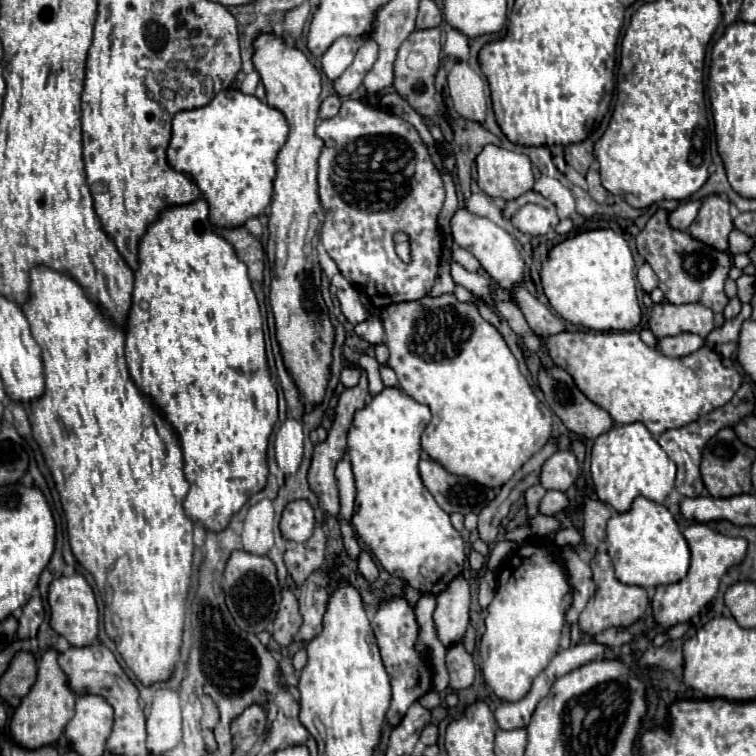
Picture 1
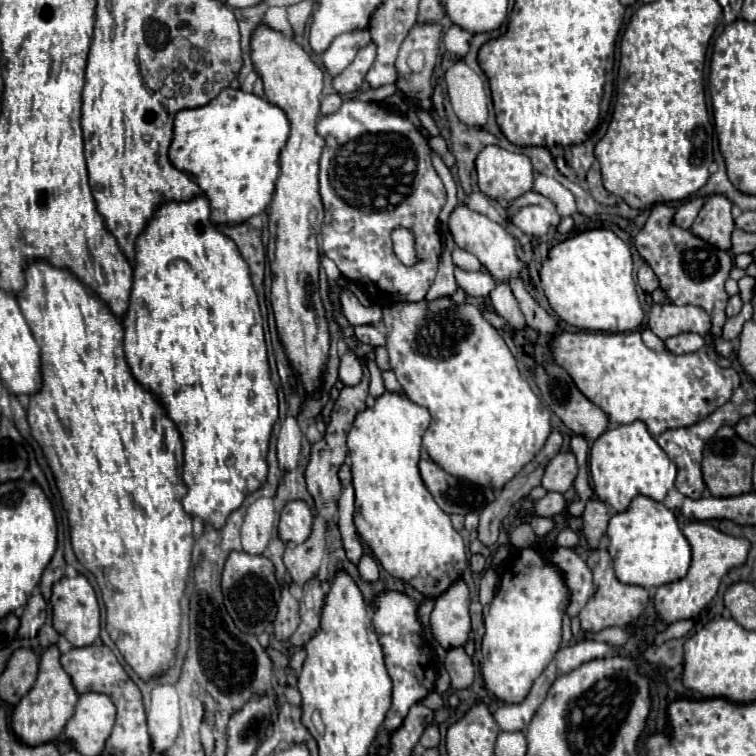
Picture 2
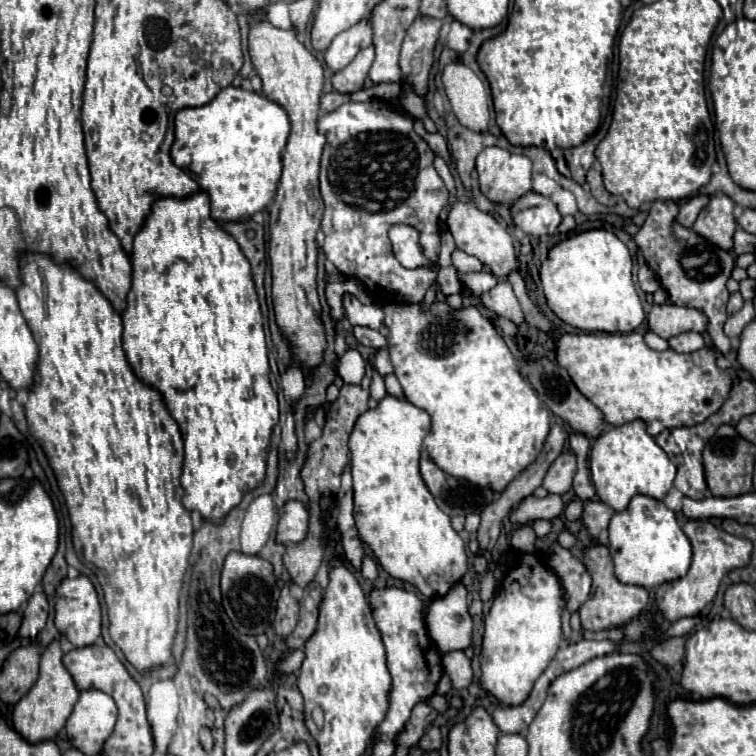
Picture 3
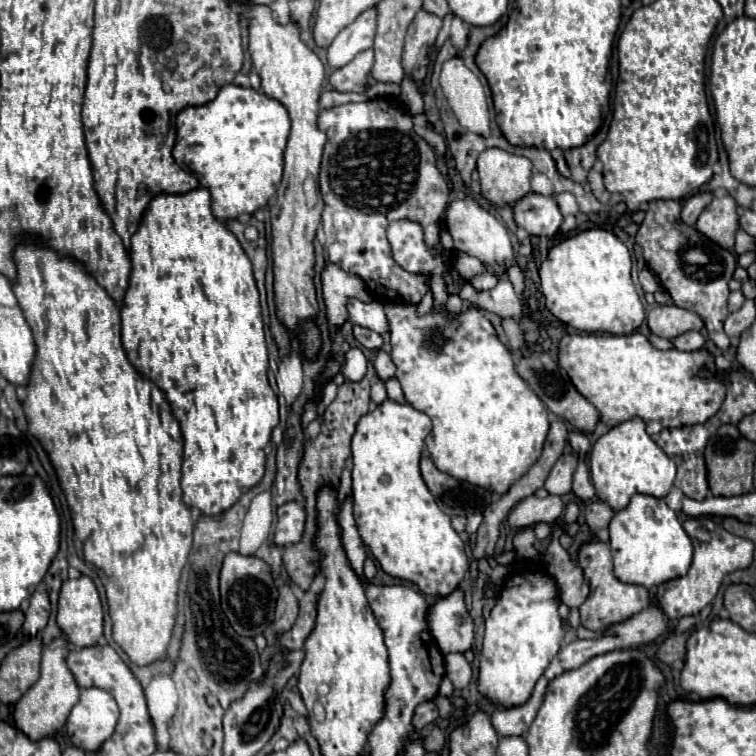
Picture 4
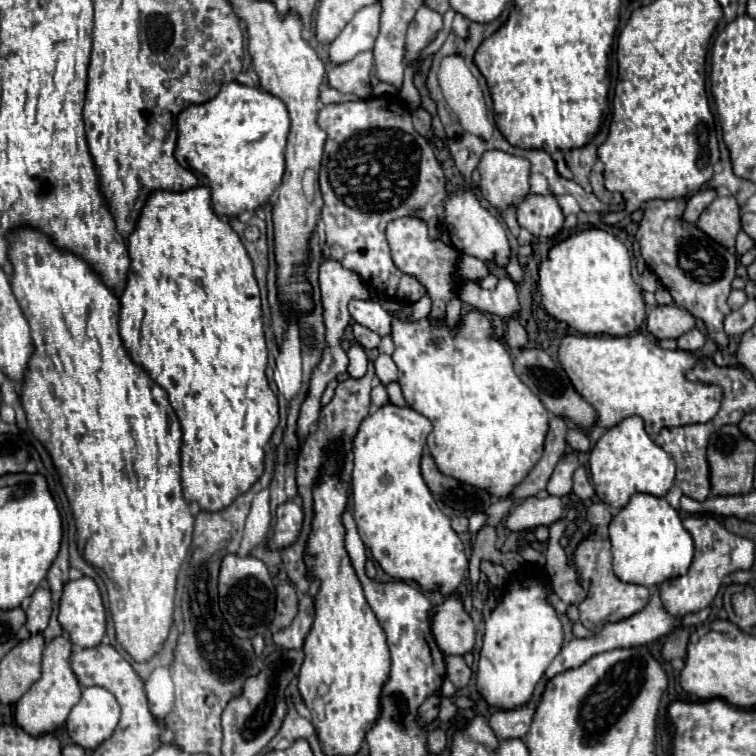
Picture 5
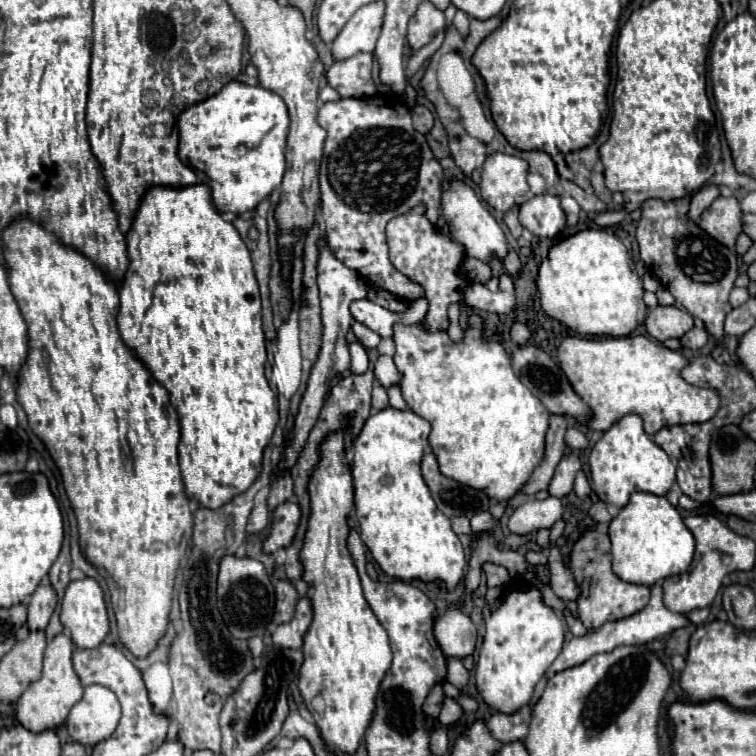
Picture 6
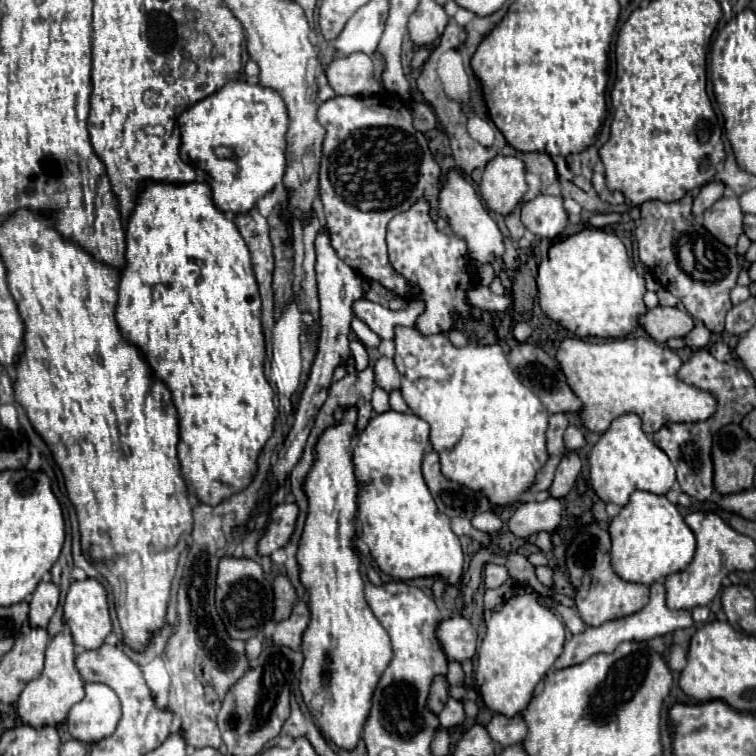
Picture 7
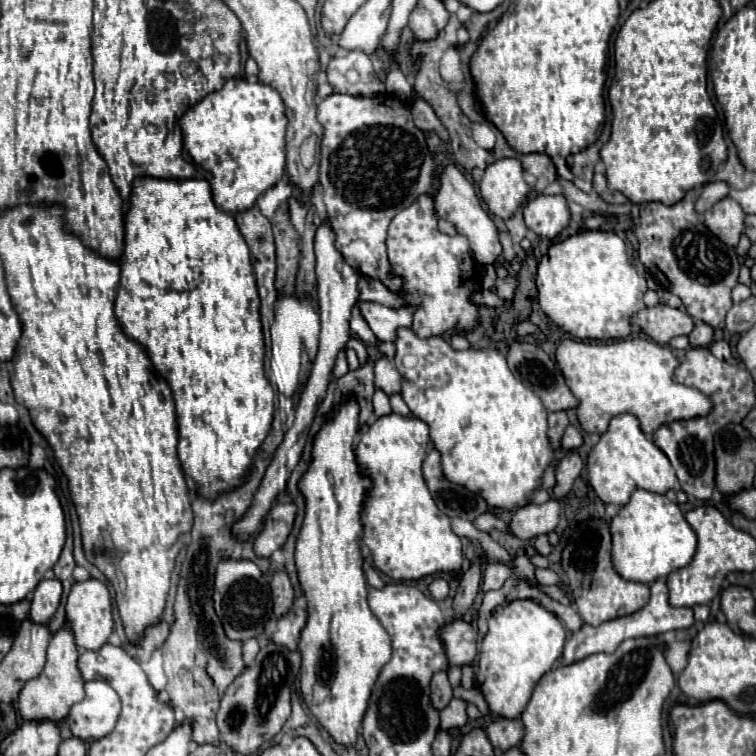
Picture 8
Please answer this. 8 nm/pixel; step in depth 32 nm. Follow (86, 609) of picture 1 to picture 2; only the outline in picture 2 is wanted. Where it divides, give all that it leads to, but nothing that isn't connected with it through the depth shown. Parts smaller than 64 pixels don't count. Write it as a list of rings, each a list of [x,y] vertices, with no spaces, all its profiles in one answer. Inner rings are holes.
[[[78,574],[76,578],[62,578],[54,584],[52,592],[52,610],[54,610],[54,628],[66,636],[72,646],[90,646],[100,636],[100,606],[96,592],[90,586],[88,578]]]

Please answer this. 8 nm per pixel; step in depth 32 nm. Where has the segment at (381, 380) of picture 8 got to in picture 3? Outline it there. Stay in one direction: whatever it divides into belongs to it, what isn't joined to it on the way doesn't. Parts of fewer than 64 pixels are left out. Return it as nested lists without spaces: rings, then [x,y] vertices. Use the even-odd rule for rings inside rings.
[[[380,348],[376,352],[376,360],[374,360],[374,368],[378,370],[380,376],[388,376],[394,372],[392,368],[392,362],[390,362],[390,356],[388,356],[388,350],[386,348]]]

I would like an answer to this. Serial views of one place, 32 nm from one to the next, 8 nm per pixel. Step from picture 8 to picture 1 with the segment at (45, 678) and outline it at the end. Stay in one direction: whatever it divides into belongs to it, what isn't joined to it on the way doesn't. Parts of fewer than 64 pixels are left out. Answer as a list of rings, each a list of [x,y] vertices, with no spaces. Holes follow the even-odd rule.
[[[50,648],[40,660],[36,684],[12,714],[12,720],[10,720],[12,740],[18,746],[30,748],[30,750],[54,744],[64,732],[64,726],[68,724],[68,720],[74,716],[74,702],[76,702],[76,696],[72,688],[68,688],[68,678],[64,676],[64,672],[60,672],[58,652]]]

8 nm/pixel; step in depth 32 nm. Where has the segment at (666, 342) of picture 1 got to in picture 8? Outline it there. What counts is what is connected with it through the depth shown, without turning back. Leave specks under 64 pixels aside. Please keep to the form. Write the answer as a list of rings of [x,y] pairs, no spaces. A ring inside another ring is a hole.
[[[696,322],[694,330],[690,332],[690,344],[692,346],[708,346],[714,340],[714,328],[704,322]]]

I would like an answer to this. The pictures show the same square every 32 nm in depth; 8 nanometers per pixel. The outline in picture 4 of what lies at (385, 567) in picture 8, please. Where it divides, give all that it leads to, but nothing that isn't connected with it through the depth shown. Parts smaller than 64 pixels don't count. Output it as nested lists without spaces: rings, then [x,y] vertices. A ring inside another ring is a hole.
[[[392,400],[382,402],[374,412],[362,416],[356,434],[352,436],[352,502],[360,538],[386,574],[414,582],[424,594],[448,596],[462,582],[468,570],[468,556],[464,554],[464,542],[450,526],[450,516],[436,506],[436,500],[420,474],[420,454],[430,430],[432,424],[426,414],[410,404],[396,404]]]

